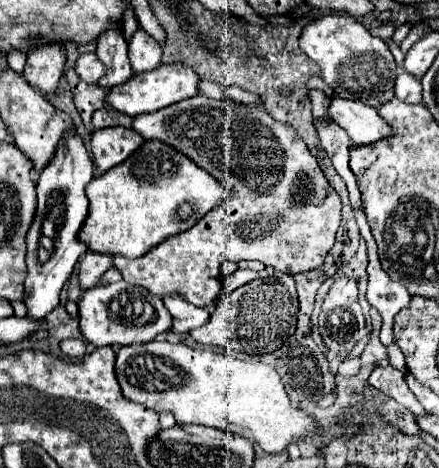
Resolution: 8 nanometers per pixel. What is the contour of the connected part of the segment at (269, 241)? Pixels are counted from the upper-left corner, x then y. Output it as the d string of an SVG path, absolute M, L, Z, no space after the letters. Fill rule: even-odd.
M196 95L166 109L134 117L132 127L144 139L162 141L174 147L192 159L198 167L206 169L206 173L218 177L226 189L226 195L222 203L206 213L192 229L172 237L170 241L164 241L158 245L158 249L146 253L146 257L140 257L138 261L114 257L114 265L120 269L124 281L142 285L160 297L166 293L182 293L190 303L206 307L220 295L221 273L225 273L225 277L230 276L237 270L238 261L262 261L264 265L278 267L278 271L292 275L318 269L324 263L336 241L336 231L340 225L340 195L330 187L304 139L288 123L276 121L264 109L240 105L232 99L218 101L206 95Z

